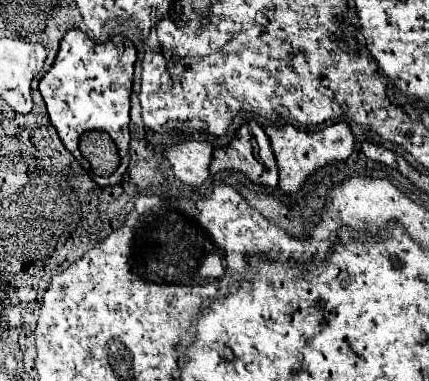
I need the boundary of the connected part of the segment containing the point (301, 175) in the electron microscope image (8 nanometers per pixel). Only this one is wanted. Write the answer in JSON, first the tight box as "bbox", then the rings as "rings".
{"bbox":[265,123,355,193],"rings":[[[335,123],[321,131],[299,131],[291,125],[285,125],[281,129],[267,127],[265,133],[273,143],[273,151],[275,151],[273,155],[279,165],[279,189],[283,185],[283,193],[297,193],[299,189],[303,189],[305,181],[321,167],[347,159],[353,153],[353,141],[355,141],[351,129],[345,123]]]}

